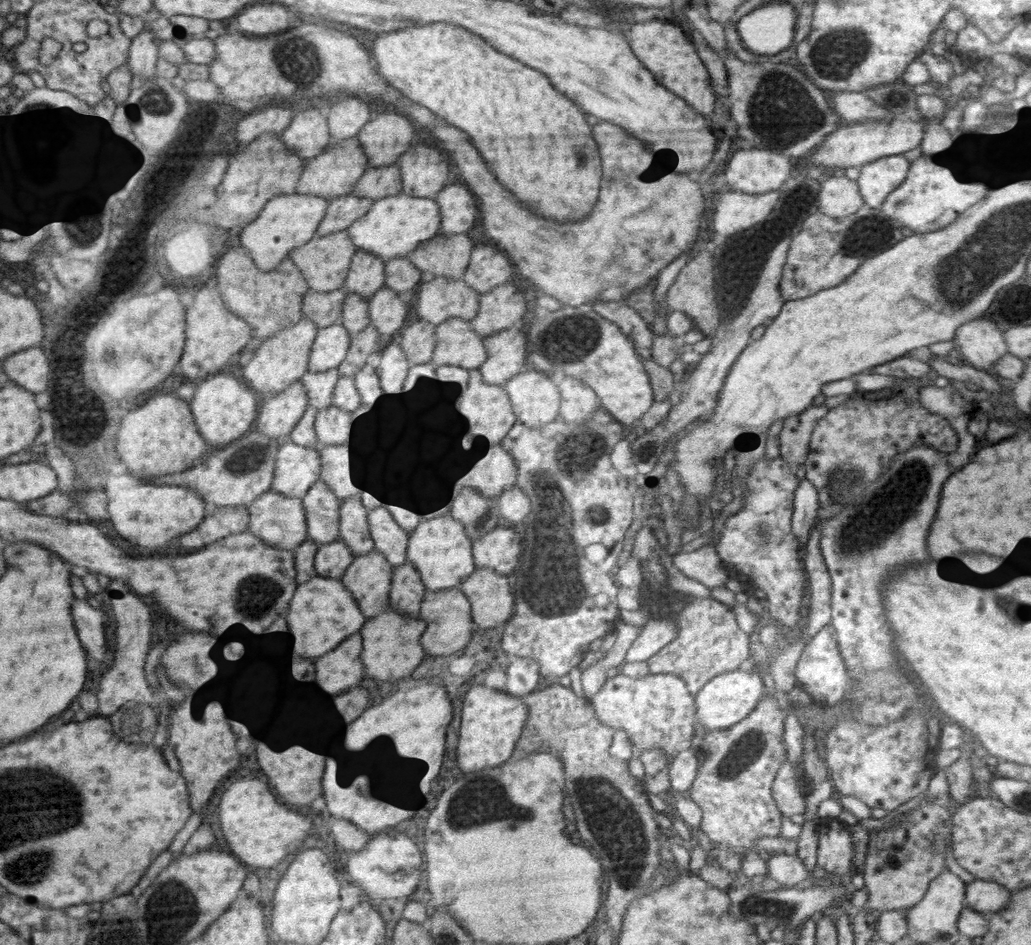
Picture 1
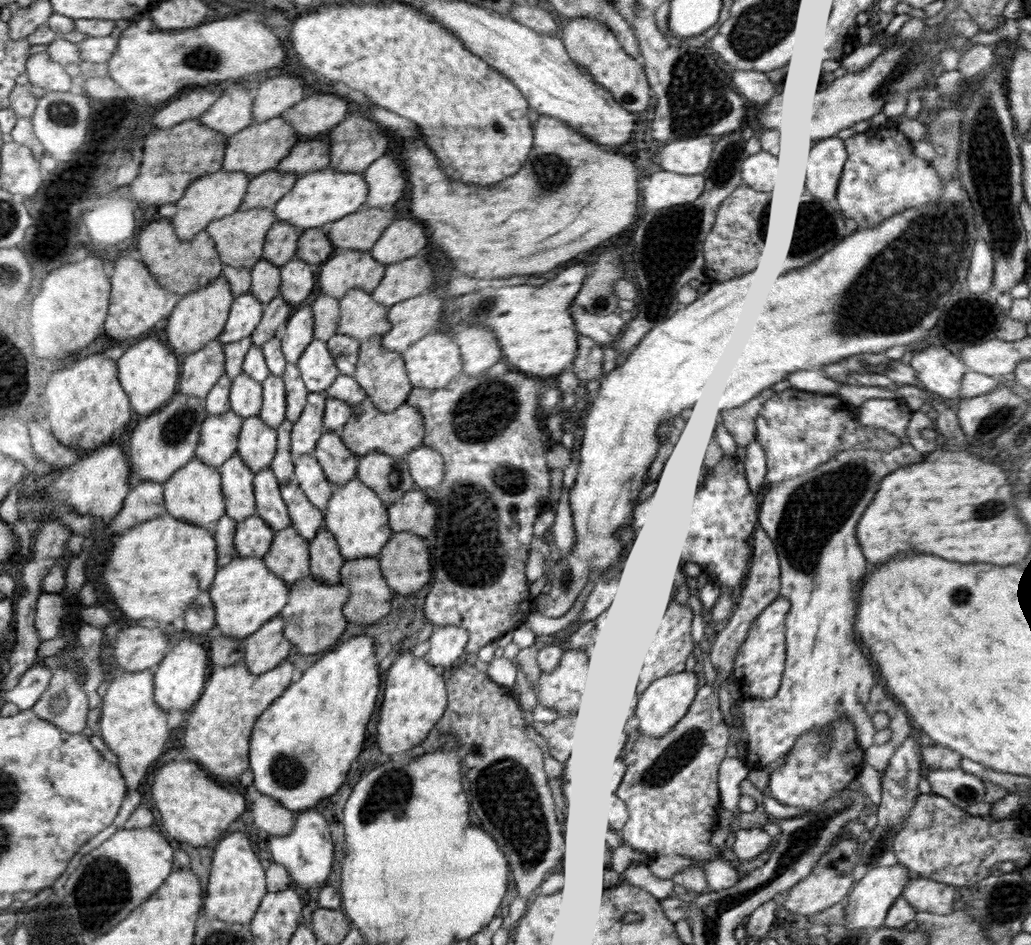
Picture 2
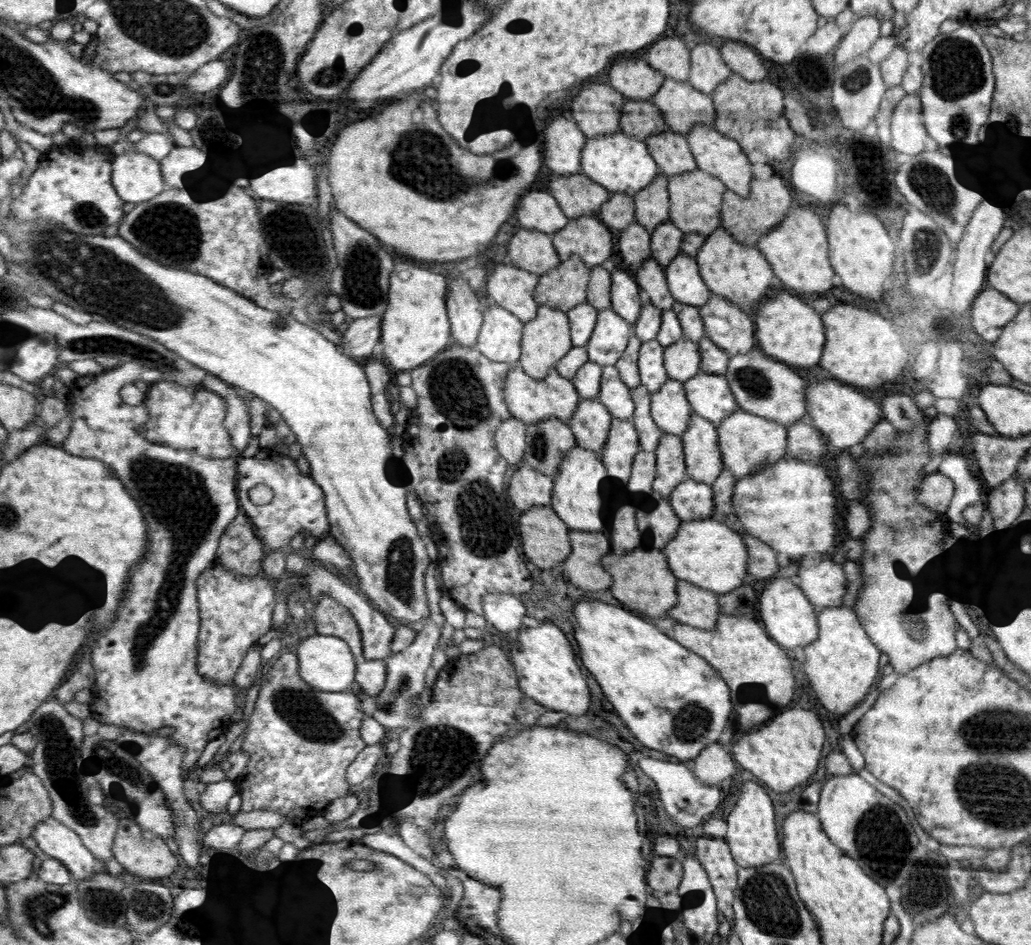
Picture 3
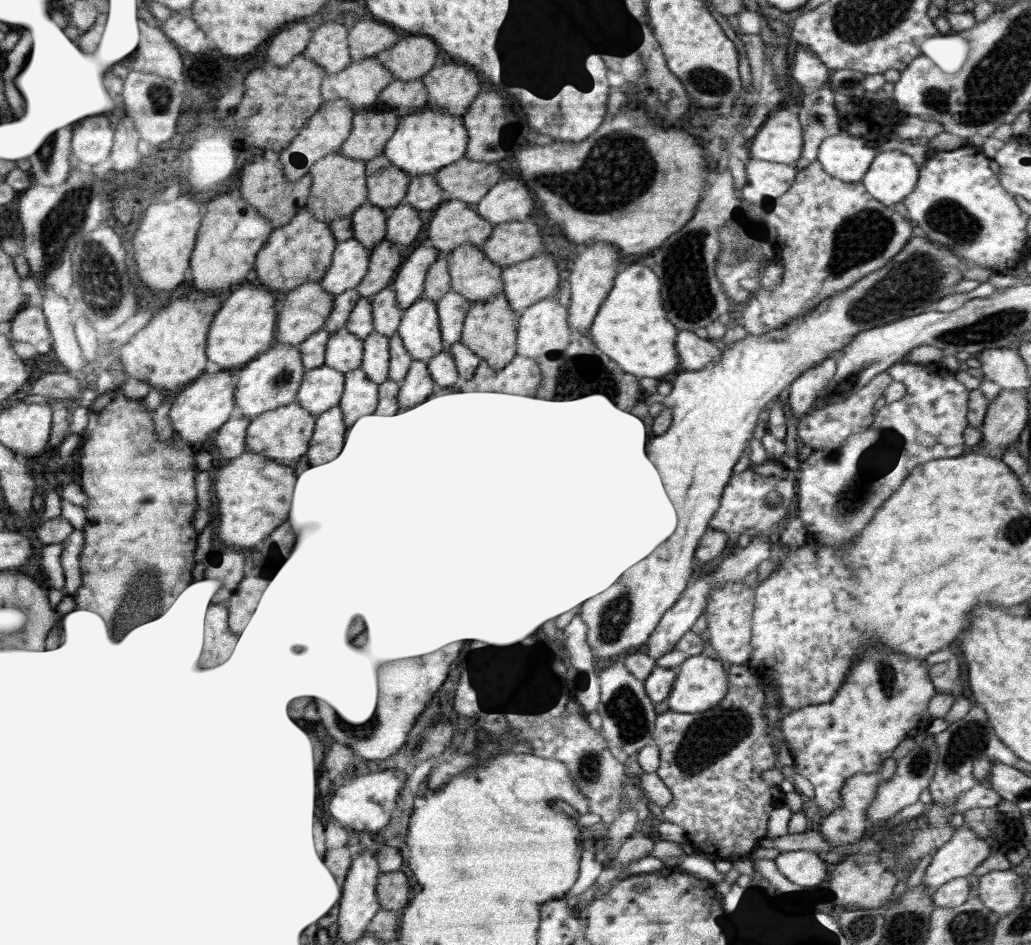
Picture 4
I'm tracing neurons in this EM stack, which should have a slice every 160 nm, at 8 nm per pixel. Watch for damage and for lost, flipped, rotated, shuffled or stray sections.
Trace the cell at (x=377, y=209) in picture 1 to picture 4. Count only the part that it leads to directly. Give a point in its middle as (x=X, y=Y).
(x=426, y=142)

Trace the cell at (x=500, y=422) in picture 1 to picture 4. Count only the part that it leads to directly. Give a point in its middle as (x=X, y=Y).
(x=491, y=328)

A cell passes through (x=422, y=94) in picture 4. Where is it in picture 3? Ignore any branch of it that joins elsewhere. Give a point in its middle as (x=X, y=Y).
(x=640, y=119)

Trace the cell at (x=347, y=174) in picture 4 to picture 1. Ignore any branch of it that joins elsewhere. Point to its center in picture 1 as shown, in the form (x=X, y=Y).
(x=326, y=261)

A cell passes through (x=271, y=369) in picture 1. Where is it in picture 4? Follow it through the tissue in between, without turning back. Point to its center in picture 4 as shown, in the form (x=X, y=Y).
(x=302, y=252)

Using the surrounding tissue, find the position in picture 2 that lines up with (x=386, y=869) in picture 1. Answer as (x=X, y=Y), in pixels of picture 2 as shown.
(x=306, y=859)

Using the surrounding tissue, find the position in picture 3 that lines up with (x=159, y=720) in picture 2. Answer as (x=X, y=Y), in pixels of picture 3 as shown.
(x=819, y=672)

